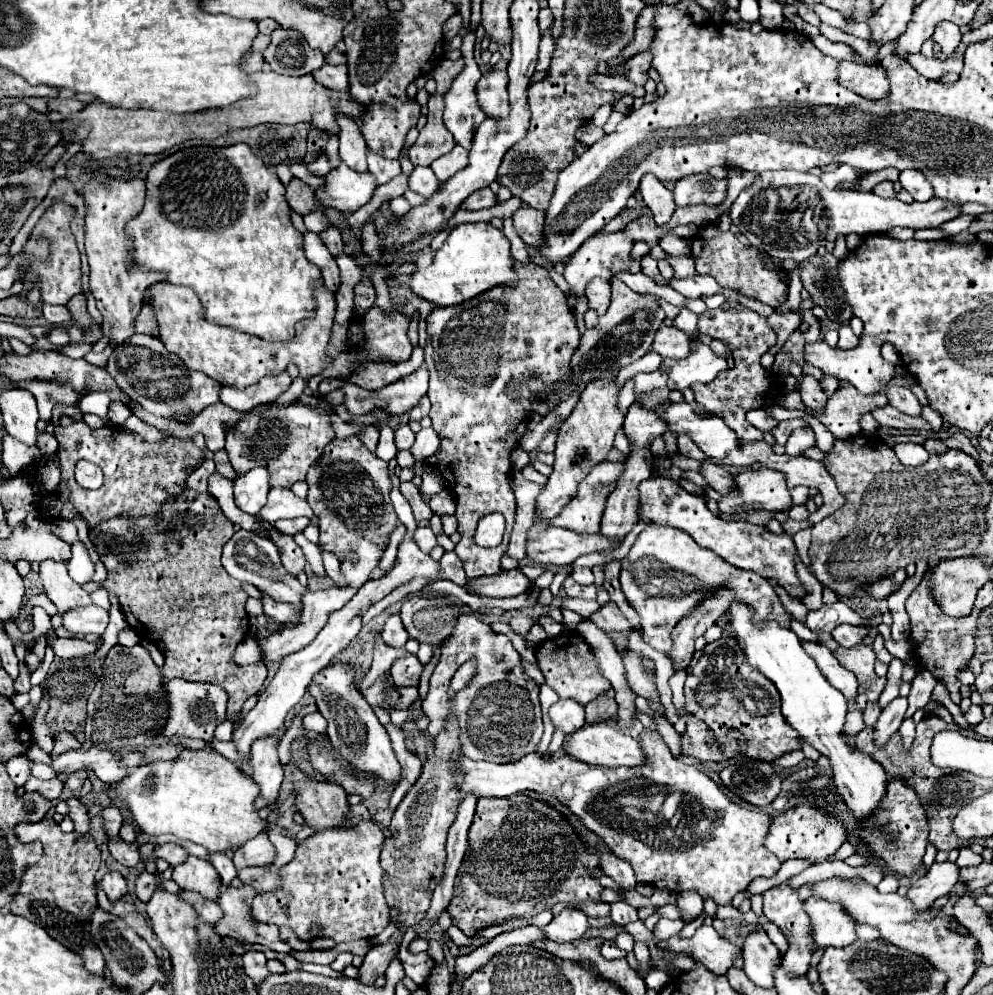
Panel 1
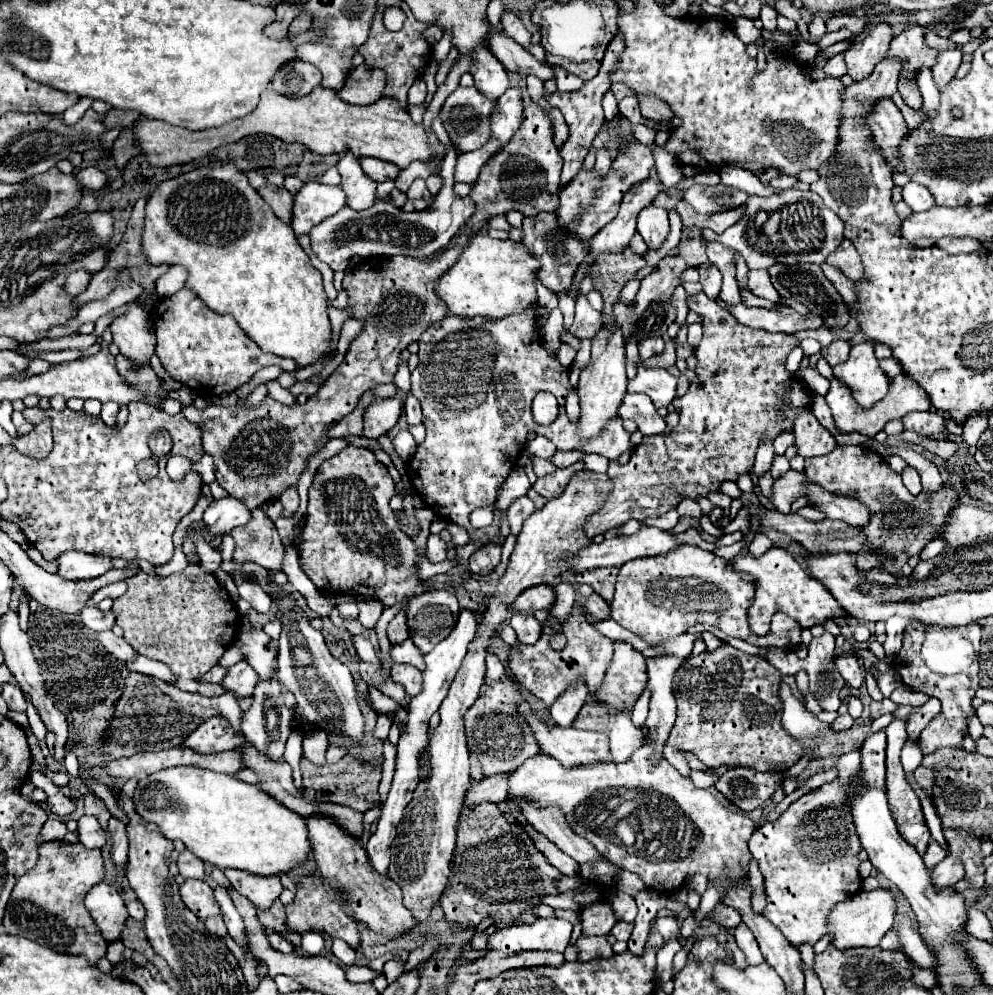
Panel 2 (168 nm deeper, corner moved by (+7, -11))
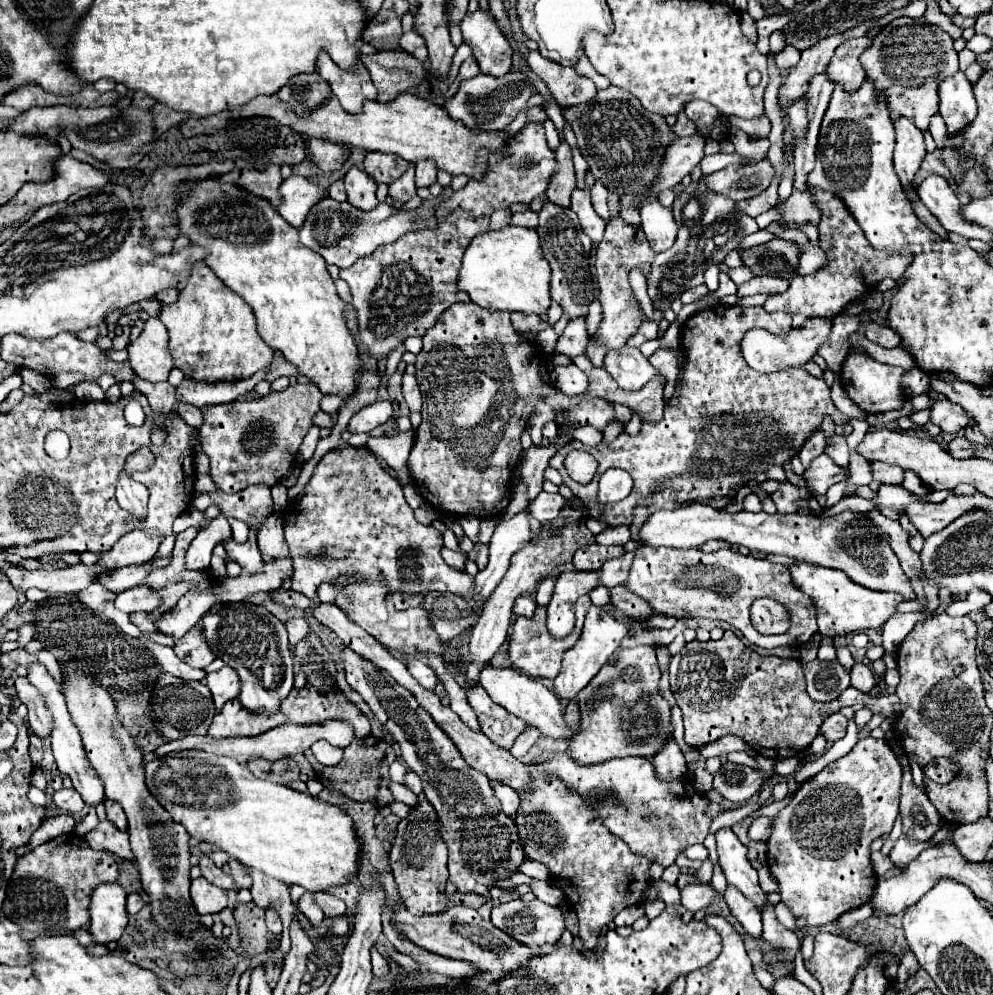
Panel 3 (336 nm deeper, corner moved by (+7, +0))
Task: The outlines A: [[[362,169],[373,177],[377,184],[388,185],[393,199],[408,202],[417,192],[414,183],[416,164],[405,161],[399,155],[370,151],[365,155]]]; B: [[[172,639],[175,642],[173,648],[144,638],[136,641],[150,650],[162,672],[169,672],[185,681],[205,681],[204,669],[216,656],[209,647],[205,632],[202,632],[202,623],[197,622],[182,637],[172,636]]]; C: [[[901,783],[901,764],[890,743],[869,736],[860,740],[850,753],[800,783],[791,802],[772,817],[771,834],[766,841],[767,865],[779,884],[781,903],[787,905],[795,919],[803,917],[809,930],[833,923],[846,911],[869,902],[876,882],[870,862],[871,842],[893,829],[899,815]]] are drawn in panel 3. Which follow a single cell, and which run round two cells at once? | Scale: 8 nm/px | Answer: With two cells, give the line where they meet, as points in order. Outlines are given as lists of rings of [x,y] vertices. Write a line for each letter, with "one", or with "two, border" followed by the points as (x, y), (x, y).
A: two, border (408, 162), (403, 172), (388, 185)
B: two, border (172, 648), (172, 651), (183, 662), (203, 670)
C: one

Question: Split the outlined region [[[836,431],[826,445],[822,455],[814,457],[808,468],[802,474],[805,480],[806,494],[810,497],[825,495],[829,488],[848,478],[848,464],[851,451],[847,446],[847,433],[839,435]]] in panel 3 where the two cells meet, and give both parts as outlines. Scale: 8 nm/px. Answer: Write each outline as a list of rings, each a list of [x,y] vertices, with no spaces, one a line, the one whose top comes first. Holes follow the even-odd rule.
[[[839,431],[831,434],[831,438],[826,445],[824,453],[827,454],[836,465],[847,468],[851,455],[851,451],[847,446],[847,433],[844,432],[842,435],[839,434]]]
[[[822,453],[811,460],[809,467],[804,469],[802,477],[805,480],[803,490],[810,497],[815,497],[825,495],[832,485],[846,480],[848,468],[836,465],[827,454]]]

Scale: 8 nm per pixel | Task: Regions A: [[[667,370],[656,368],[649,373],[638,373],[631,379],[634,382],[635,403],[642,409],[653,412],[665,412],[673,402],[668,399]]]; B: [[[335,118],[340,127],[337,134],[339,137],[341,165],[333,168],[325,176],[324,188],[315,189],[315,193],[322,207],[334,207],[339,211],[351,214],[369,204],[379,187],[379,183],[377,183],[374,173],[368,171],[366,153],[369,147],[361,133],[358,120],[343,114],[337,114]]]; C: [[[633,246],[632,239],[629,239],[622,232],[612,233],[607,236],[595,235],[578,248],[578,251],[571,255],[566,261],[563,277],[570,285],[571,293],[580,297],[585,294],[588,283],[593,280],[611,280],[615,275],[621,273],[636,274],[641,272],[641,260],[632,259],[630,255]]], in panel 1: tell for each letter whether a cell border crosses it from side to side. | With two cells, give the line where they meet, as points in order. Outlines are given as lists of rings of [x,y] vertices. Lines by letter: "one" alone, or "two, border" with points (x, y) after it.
A: one
B: two, border (341, 162), (355, 170), (367, 170)
C: one

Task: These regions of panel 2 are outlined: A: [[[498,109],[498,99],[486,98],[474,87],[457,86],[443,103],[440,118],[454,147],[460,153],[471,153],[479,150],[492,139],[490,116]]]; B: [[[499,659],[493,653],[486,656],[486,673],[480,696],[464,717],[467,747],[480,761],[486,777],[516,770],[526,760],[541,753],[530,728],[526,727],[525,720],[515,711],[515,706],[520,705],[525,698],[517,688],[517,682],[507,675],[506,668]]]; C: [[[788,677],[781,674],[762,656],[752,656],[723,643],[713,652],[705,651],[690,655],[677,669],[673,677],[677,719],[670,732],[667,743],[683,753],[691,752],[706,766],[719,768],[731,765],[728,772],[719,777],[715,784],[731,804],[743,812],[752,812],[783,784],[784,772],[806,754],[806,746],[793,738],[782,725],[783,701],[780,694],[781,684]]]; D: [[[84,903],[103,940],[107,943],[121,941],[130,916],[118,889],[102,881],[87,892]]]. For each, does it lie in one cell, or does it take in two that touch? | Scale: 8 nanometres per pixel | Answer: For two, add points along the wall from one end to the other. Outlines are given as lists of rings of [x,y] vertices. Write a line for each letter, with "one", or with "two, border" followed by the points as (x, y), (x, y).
A: one
B: one
C: two, border (732, 767), (746, 766), (762, 771), (778, 771), (782, 774)
D: one

